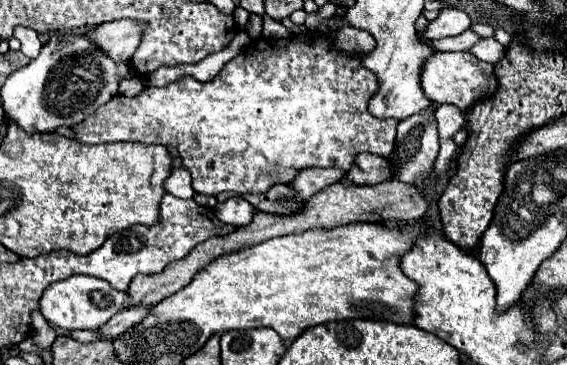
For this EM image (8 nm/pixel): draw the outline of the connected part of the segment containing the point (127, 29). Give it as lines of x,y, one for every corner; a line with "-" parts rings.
114,20
96,26
88,32
88,38
98,44
114,60
130,60
140,46
142,34
146,30
144,22
138,20

